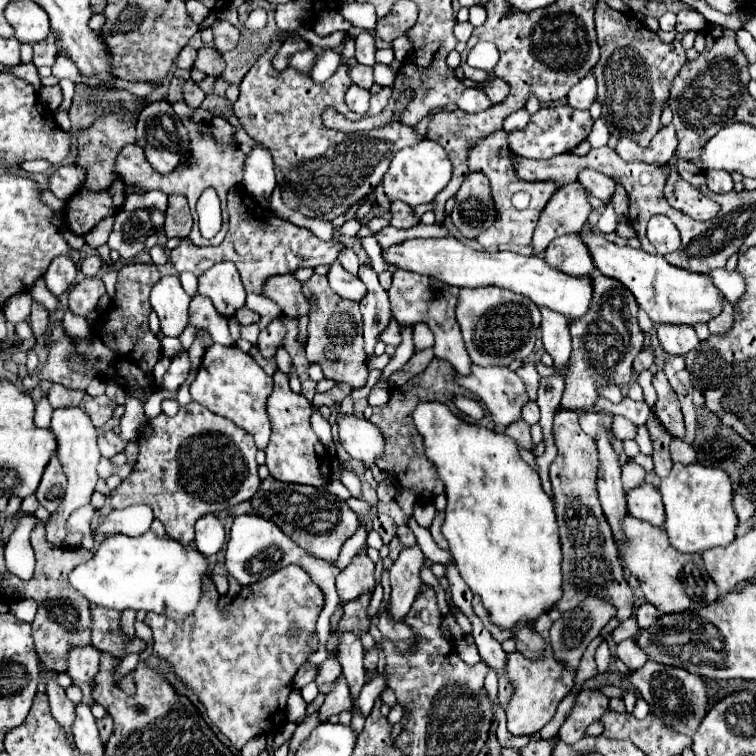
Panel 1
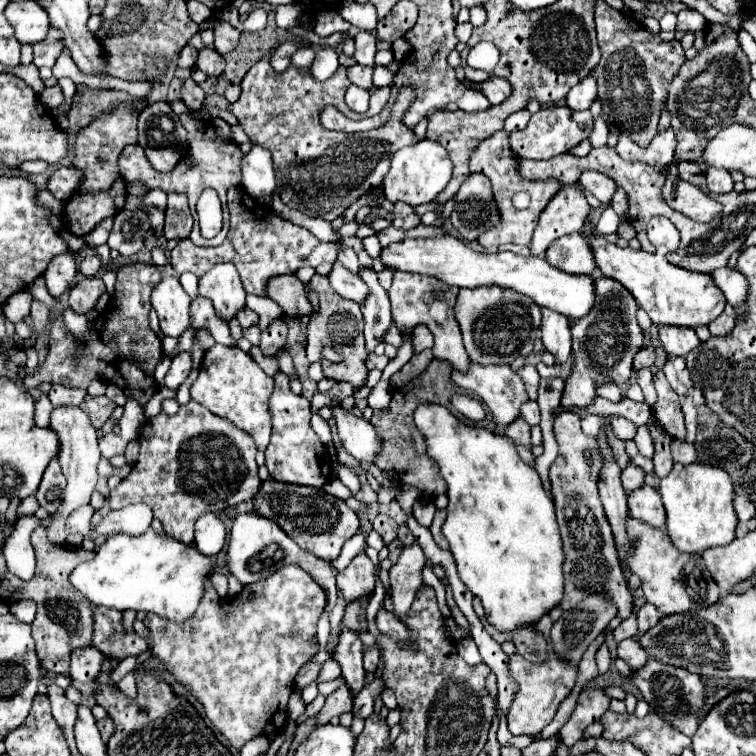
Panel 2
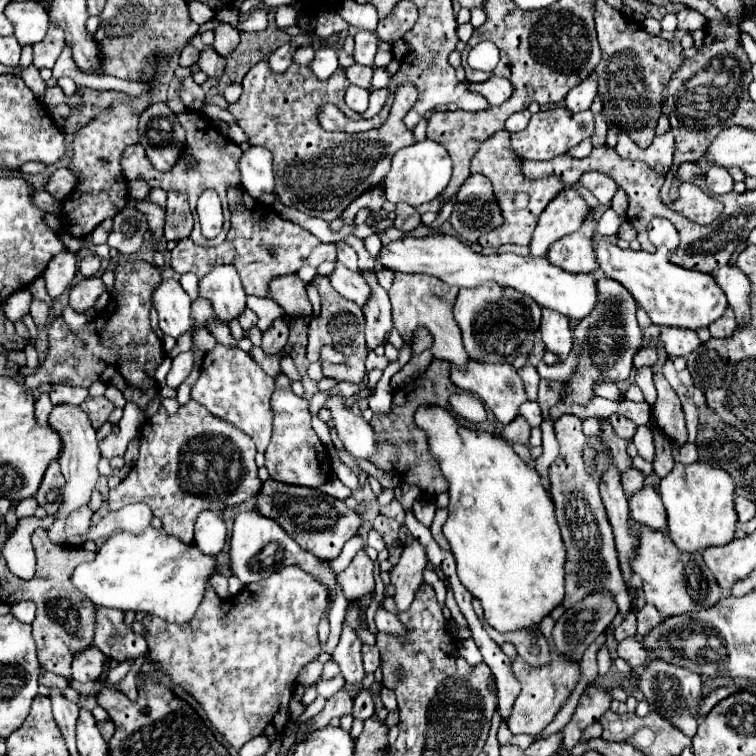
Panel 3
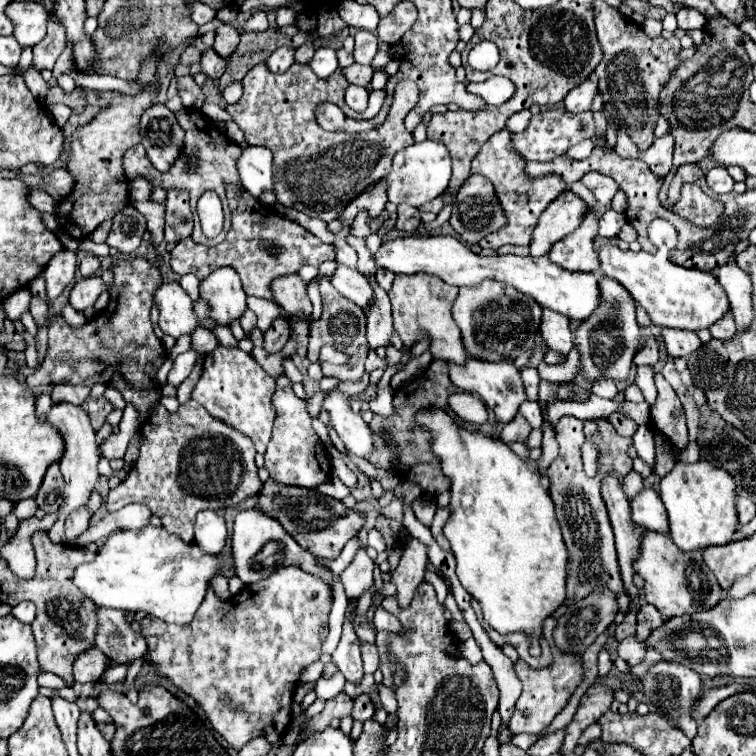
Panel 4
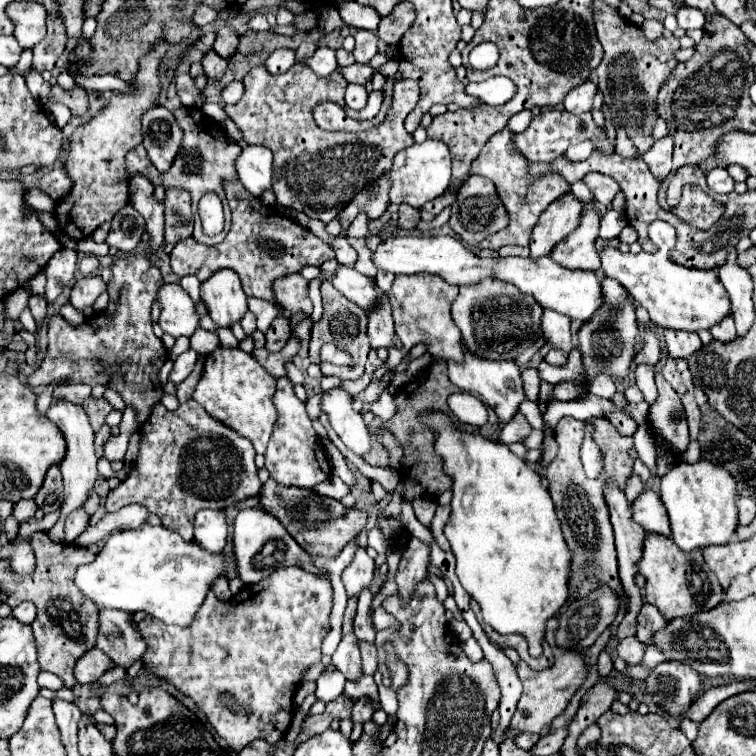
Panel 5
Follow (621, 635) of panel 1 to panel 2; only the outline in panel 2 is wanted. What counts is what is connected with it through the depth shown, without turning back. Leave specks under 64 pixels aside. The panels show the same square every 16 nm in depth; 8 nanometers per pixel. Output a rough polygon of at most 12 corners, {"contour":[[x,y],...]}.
{"contour":[[636,614],[624,620],[614,632],[614,640],[622,642],[638,634]]}

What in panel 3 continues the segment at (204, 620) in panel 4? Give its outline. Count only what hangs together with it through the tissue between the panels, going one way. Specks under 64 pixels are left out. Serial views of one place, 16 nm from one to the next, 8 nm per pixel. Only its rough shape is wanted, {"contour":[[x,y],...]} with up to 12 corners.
{"contour":[[284,566],[188,624],[150,656],[240,750],[276,740],[320,654],[328,592]]}

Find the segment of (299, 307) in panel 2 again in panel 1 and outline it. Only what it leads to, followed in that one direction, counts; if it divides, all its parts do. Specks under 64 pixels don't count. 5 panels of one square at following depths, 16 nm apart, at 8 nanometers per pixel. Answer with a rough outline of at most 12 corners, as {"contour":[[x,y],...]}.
{"contour":[[292,274],[270,276],[266,298],[282,308],[282,316],[296,320],[308,314],[300,282]]}

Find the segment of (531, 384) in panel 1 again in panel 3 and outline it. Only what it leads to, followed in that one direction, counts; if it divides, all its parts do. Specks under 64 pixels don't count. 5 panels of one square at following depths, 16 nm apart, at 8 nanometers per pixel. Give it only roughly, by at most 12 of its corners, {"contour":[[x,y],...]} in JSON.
{"contour":[[524,366],[518,370],[524,380],[526,394],[536,400],[540,376],[534,366]]}

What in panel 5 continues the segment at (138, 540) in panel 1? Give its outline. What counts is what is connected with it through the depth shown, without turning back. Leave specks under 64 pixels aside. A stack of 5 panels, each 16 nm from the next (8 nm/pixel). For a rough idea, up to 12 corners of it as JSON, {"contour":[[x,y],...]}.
{"contour":[[164,526],[114,532],[76,586],[188,626],[222,554]]}

